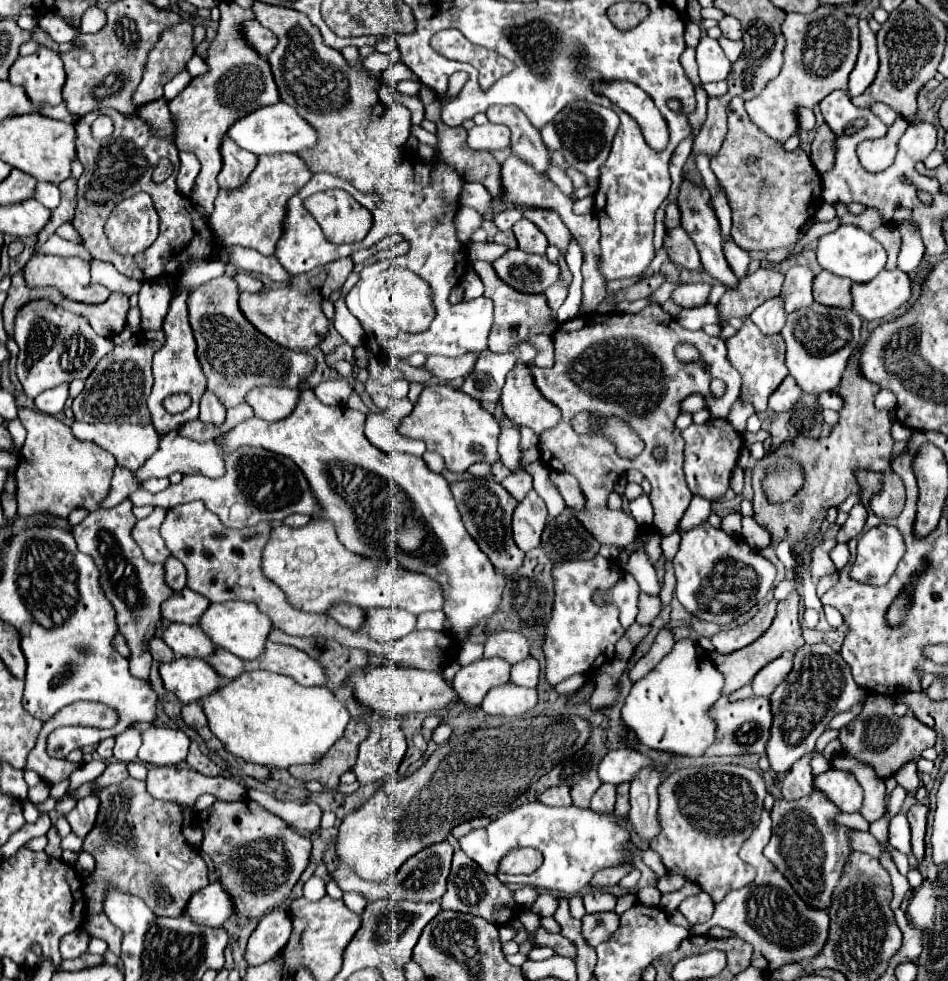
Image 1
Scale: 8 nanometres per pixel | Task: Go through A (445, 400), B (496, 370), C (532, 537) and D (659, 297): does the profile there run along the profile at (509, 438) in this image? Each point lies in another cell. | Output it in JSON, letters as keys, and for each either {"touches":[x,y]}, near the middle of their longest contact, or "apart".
{"A":{"touches":[497,444]},"B":"apart","C":"apart","D":"apart"}

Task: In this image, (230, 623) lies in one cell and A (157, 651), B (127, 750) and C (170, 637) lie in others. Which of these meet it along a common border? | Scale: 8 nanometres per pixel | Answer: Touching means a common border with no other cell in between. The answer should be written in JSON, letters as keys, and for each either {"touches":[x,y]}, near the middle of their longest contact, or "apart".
{"A":"apart","B":"apart","C":{"touches":[206,635]}}

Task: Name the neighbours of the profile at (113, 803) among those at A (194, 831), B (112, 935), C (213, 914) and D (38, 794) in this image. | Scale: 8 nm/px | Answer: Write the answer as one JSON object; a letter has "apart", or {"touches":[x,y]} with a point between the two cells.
{"A":{"touches":[186,839]},"B":{"touches":[94,913]},"C":{"touches":[191,895]},"D":"apart"}

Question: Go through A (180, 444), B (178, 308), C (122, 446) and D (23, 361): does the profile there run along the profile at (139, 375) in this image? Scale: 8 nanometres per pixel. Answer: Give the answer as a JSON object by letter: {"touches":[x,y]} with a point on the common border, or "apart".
{"A":"apart","B":{"touches":[152,375]},"C":{"touches":[112,422]},"D":{"touches":[99,361]}}

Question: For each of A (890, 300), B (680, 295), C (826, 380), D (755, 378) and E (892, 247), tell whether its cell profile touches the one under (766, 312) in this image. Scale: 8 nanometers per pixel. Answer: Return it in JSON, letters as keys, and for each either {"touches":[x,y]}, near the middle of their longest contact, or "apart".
{"A":"apart","B":"apart","C":{"touches":[784,324]},"D":{"touches":[760,329]},"E":"apart"}

